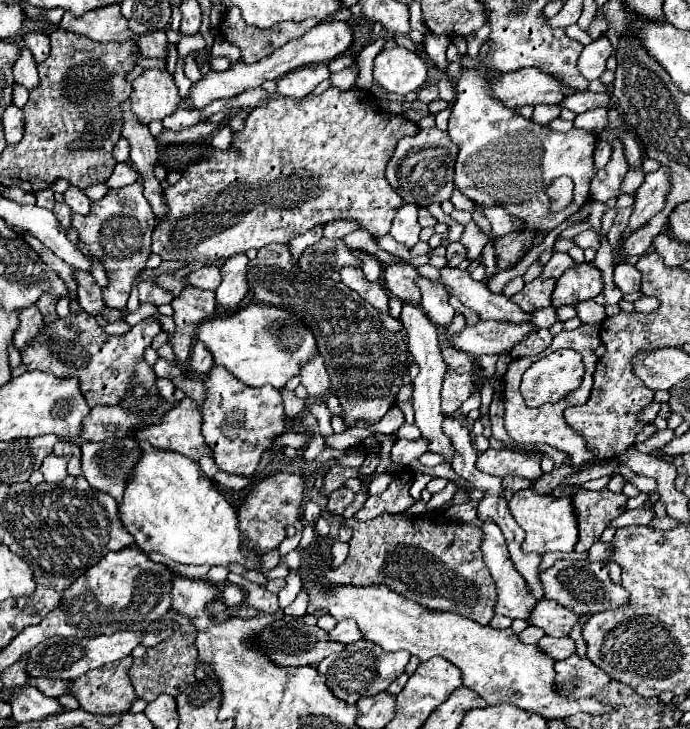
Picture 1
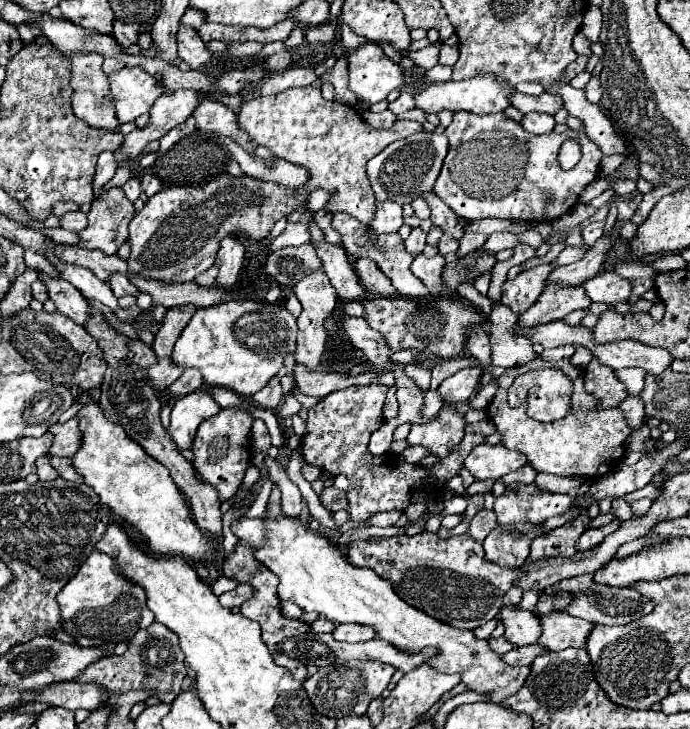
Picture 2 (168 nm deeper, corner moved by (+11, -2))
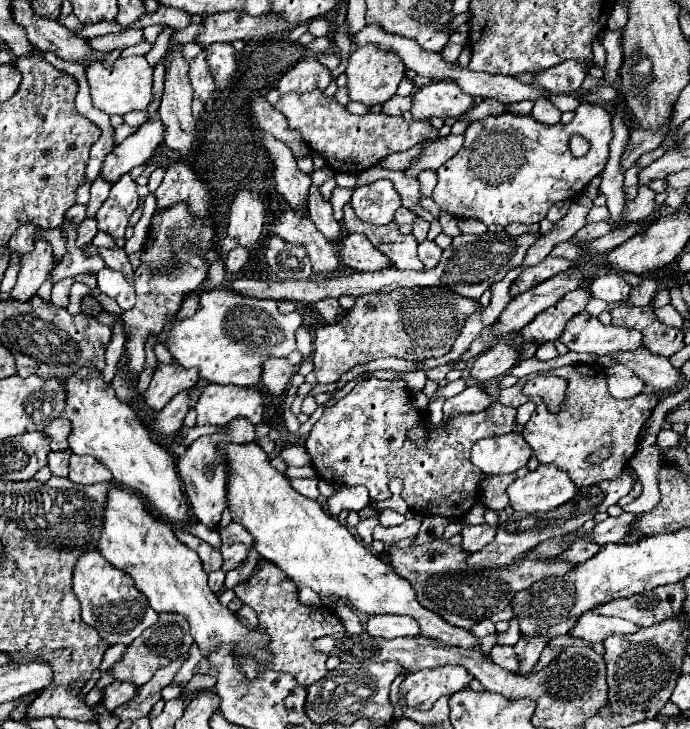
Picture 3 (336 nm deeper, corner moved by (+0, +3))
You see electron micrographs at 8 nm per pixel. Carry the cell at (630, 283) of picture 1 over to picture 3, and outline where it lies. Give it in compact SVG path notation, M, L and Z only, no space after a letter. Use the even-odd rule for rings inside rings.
M605 272L605 274L599 274L595 280L591 280L589 292L593 298L599 298L605 302L619 302L629 296L631 286L619 274Z

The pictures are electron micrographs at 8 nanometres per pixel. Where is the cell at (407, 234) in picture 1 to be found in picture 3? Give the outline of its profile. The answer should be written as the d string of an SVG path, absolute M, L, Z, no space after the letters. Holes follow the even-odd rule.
M377 180L369 186L353 190L351 206L363 222L389 224L393 222L395 210L401 206L401 198L391 180Z

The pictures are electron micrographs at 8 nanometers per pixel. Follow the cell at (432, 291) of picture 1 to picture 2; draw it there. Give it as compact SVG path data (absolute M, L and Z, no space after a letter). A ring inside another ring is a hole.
M336 213L336 215L332 215L332 227L340 233L342 247L346 249L346 253L352 255L354 259L356 257L368 257L368 259L372 259L386 273L386 277L390 277L392 285L398 289L400 295L404 295L404 297L408 297L412 301L424 299L428 295L426 285L410 271L410 263L412 263L414 257L404 249L404 241L400 239L398 233L392 233L392 235L372 233L372 229L368 225L362 225L358 219L354 219L348 213Z

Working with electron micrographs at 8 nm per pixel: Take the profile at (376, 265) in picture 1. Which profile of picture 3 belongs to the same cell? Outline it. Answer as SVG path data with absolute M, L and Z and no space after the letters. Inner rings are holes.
M335 186L333 192L331 192L331 206L333 206L333 212L335 212L335 220L343 220L343 204L351 200L351 190L349 188L339 188Z

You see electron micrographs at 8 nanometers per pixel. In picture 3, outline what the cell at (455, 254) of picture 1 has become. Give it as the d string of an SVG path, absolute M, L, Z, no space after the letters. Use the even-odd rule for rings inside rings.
M441 212L441 226L443 226L443 234L447 234L451 238L455 238L455 236L461 234L461 230L457 226L457 218L451 216L451 214L447 214L447 212Z

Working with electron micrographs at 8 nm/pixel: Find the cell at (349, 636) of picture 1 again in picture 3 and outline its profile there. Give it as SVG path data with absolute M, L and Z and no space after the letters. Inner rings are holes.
M381 614L381 616L371 616L369 622L365 624L365 632L371 636L381 636L387 640L393 638L411 638L411 636L419 636L419 624L415 618L411 616L403 616L403 614Z

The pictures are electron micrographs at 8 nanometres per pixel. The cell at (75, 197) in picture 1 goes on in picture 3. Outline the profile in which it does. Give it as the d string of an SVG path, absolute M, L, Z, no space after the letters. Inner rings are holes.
M91 218L91 220L83 220L83 222L79 224L77 232L79 232L79 236L77 236L77 246L79 246L79 248L83 248L83 246L91 244L91 240L93 240L93 238L95 238L95 234L97 234L95 218Z

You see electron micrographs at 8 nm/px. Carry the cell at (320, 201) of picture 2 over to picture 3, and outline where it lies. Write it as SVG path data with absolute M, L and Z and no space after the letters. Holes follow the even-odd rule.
M449 134L447 138L437 138L435 142L425 146L423 156L417 162L413 162L413 166L405 174L409 178L417 178L419 172L425 168L431 168L431 170L441 168L451 156L455 156L461 150L463 140L465 140L463 136L455 136L455 134Z

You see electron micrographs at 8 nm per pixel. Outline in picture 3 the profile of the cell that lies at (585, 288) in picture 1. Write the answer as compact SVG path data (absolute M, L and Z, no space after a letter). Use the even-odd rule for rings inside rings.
M577 288L569 294L565 294L557 304L553 304L551 308L547 308L545 312L537 314L537 318L533 322L529 322L519 334L525 342L533 342L533 344L545 344L545 342L555 342L565 324L579 314L581 310L585 310L587 302L589 302L591 294L587 288Z

